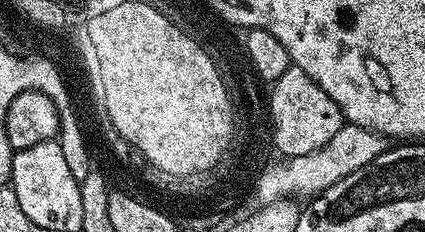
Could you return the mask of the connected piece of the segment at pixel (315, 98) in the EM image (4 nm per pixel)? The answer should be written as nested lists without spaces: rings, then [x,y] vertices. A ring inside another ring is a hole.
[[[291,64],[280,79],[276,79],[268,89],[268,117],[274,128],[274,145],[282,152],[283,158],[296,155],[308,155],[308,151],[316,151],[316,147],[324,147],[336,131],[340,131],[344,118],[340,107],[332,103],[332,99],[317,85],[311,77],[304,75],[300,67]]]

